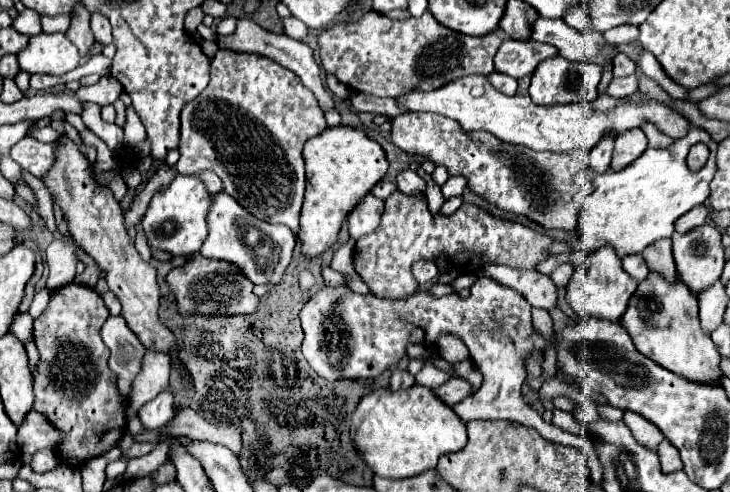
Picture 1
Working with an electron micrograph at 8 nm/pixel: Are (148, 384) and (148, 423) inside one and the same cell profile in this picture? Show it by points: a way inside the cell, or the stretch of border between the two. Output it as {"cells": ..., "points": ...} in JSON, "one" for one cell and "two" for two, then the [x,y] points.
{"cells":"two","points":[[136,416],[138,411],[147,402],[150,402],[152,399],[155,399],[156,395],[159,395],[161,392],[164,392],[168,387],[170,387]]}

